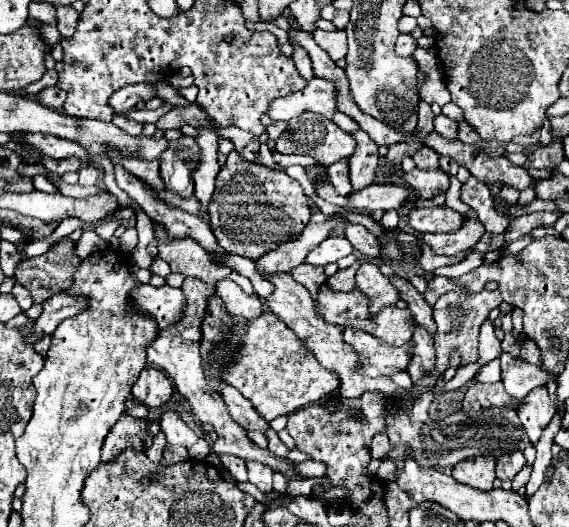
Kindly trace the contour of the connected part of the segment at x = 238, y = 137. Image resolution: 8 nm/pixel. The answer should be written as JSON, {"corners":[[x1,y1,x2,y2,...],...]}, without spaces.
{"corners":[[214,125,214,131,218,137,222,139,230,139,236,147,236,151,246,159,246,161,256,161,258,159,258,147,260,147,260,141,256,135,250,135,242,129,236,129,236,127,220,127,220,125]]}

